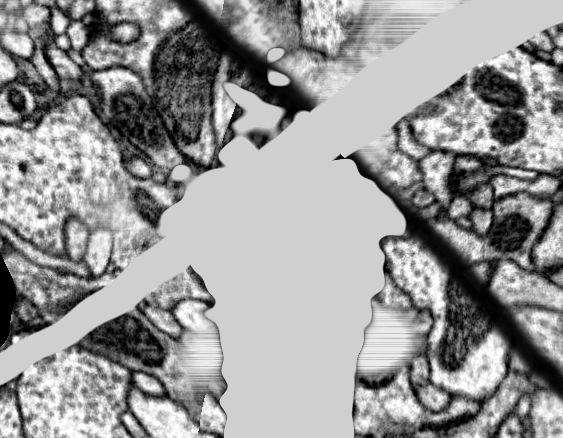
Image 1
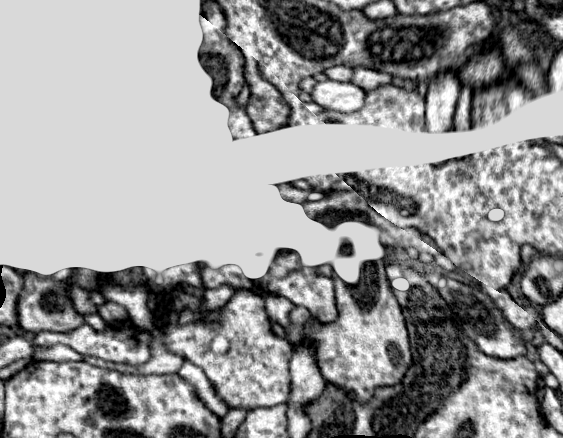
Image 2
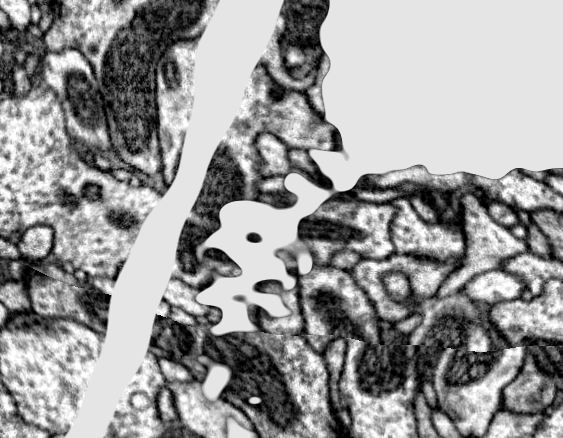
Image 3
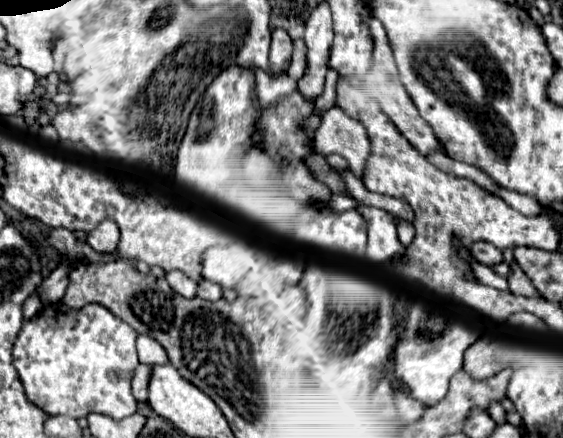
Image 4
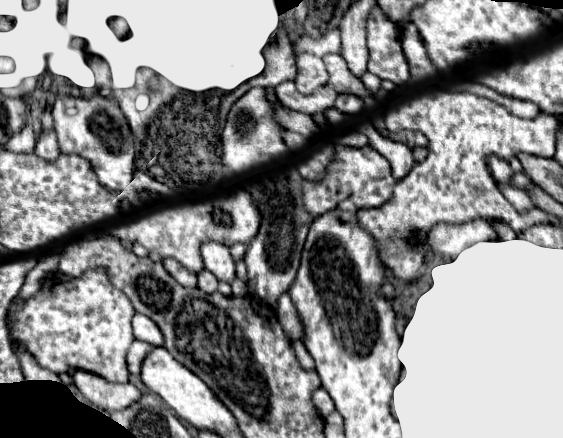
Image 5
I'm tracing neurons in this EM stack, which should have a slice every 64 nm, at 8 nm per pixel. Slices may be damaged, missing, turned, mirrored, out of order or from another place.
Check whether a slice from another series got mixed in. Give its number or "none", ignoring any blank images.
none

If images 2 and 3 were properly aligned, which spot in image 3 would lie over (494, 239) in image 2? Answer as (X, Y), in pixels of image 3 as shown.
(13, 142)

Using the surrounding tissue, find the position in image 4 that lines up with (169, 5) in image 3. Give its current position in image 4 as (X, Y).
(224, 21)

